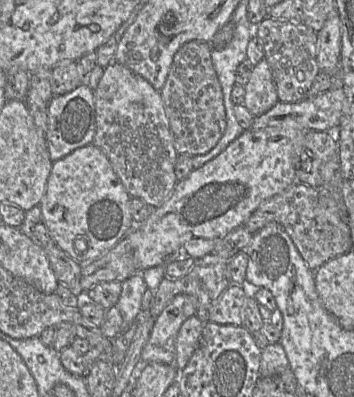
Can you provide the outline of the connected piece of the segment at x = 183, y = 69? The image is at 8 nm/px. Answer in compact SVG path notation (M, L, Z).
M192 40L174 55L161 97L169 120L176 152L202 155L216 146L226 129L226 112L222 88L211 58L209 42Z

